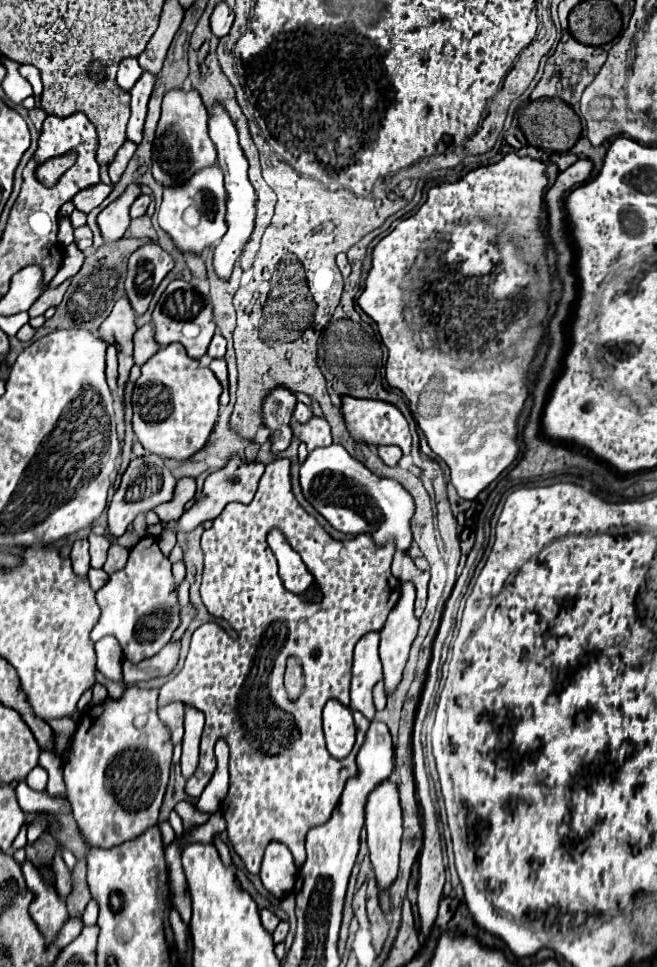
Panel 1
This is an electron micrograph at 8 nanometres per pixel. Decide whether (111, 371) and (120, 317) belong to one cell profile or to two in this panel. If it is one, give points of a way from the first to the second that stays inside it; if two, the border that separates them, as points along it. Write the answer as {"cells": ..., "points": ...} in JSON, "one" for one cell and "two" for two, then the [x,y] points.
{"cells":"two","points":[[108,345],[113,345],[117,349],[120,374]]}

